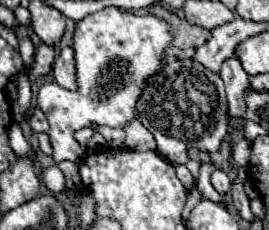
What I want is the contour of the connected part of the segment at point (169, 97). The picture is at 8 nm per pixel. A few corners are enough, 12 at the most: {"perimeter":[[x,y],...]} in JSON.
{"perimeter":[[165,59],[139,121],[157,153],[217,151],[229,115],[219,75]]}

